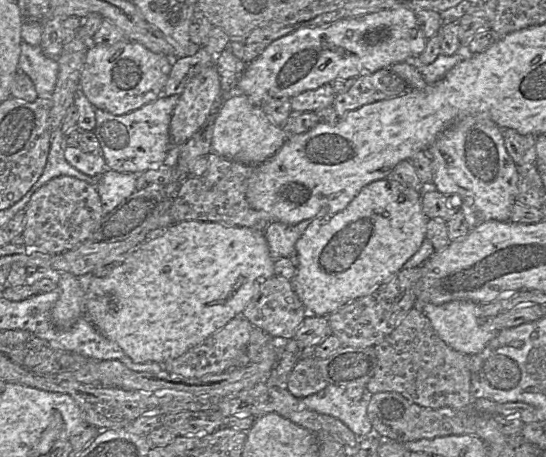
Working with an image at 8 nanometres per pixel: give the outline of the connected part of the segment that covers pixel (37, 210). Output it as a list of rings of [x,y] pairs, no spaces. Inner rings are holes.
[[[71,176],[51,179],[35,192],[25,208],[26,226],[22,234],[32,250],[60,254],[83,242],[99,228],[104,212],[97,188]]]

